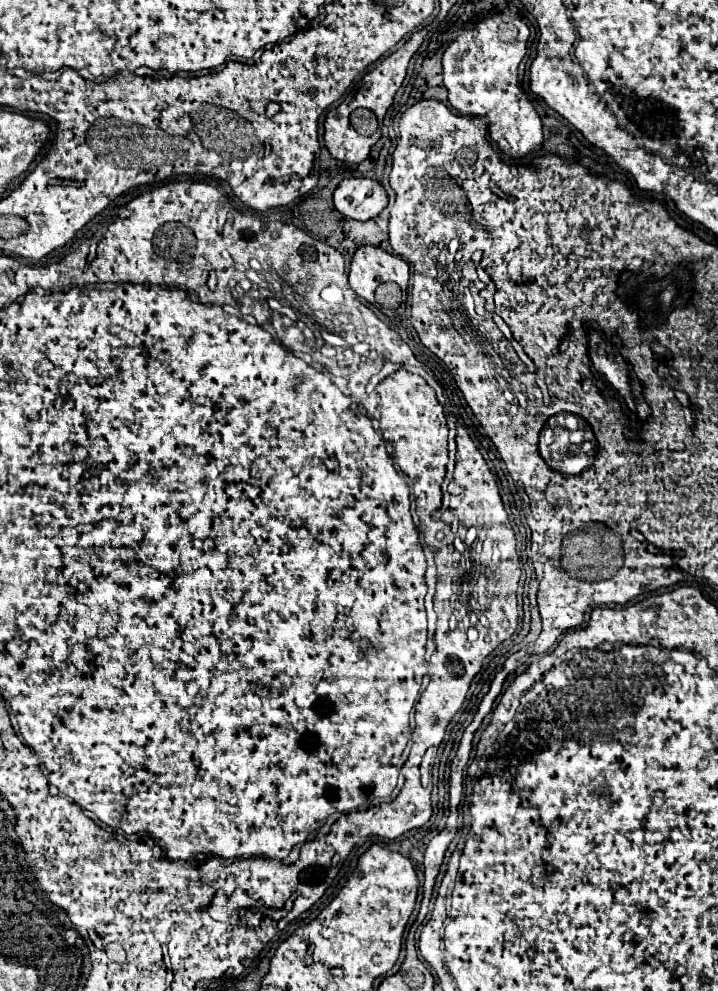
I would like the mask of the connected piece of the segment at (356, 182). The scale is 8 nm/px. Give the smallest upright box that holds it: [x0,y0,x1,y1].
[335,178,387,220]

